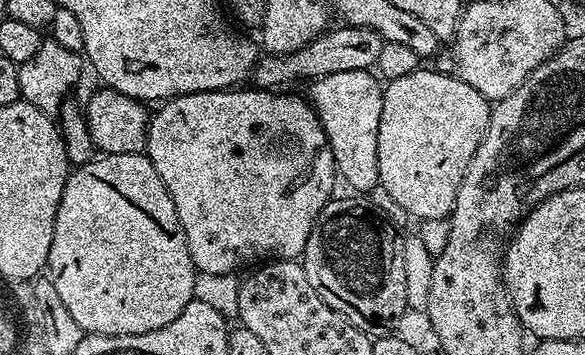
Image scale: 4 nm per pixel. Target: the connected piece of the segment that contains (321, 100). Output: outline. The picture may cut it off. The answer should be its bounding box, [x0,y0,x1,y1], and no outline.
[306,70,384,192]

